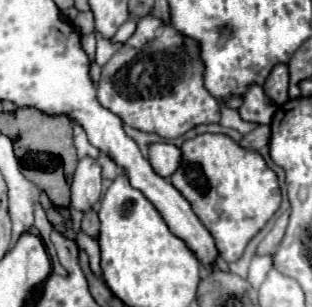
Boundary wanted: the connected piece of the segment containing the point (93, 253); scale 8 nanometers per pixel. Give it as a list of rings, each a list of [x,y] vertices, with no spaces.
[[[79,231],[79,235],[77,235],[77,245],[79,245],[81,249],[87,251],[89,263],[91,263],[91,271],[101,279],[101,267],[99,267],[99,261],[101,261],[101,257],[99,257],[99,243],[97,243],[93,237],[87,237],[85,233]]]

